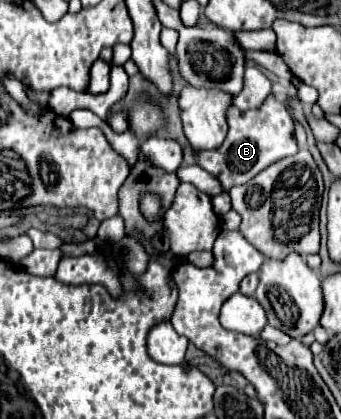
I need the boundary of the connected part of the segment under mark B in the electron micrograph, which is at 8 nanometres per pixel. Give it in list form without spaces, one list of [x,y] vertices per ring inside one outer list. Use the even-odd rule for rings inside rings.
[[[268,95],[258,109],[240,111],[236,107],[230,107],[226,113],[226,119],[228,119],[228,135],[222,147],[214,151],[194,149],[196,165],[206,169],[210,175],[214,175],[220,181],[224,191],[230,191],[236,185],[248,183],[268,165],[288,155],[296,155],[298,151],[296,139],[294,139],[294,121],[286,111],[286,107],[280,101],[276,101],[274,95]]]

